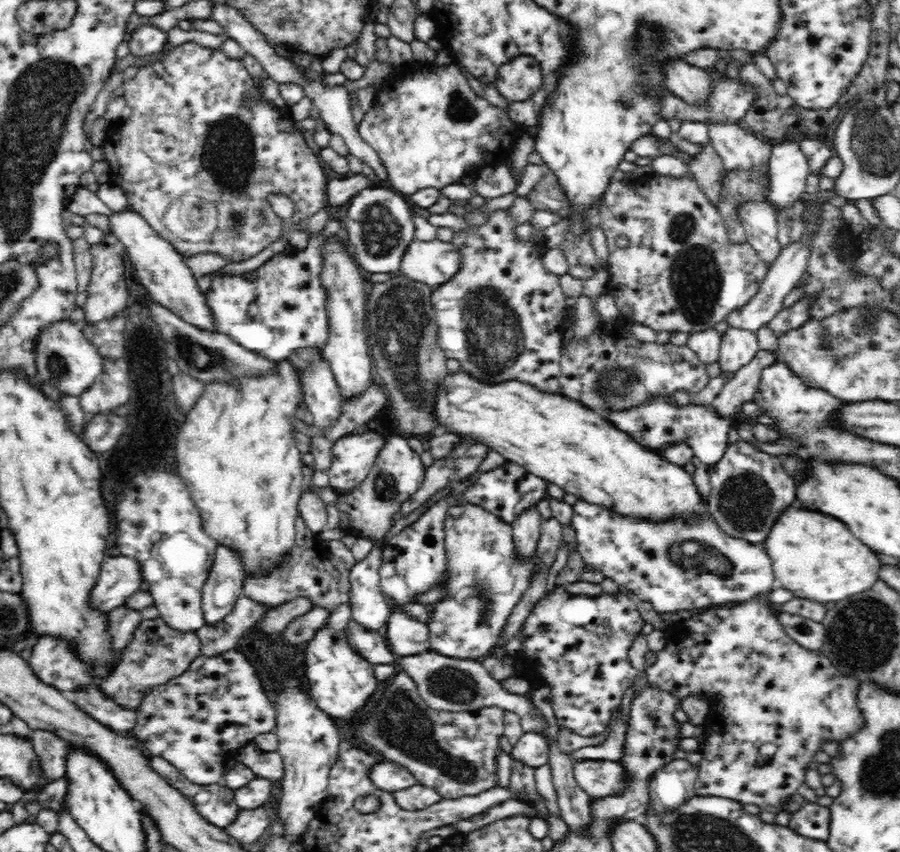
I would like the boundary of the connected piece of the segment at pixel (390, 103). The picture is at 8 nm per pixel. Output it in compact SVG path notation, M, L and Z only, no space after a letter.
M455 62L438 66L436 70L423 69L392 84L382 84L376 91L372 112L364 115L357 128L362 138L377 152L388 174L388 185L400 194L412 195L427 186L441 190L459 180L466 163L474 163L480 168L501 162L510 154L520 131L509 119L506 109L492 106L472 91L466 75Z

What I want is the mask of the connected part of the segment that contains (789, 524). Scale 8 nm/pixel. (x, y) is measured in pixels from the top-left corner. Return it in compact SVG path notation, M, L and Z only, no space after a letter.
M790 508L778 518L776 526L772 526L763 544L771 560L776 585L792 590L796 598L822 605L838 602L870 590L879 579L880 554L870 550L870 546L858 540L836 518Z

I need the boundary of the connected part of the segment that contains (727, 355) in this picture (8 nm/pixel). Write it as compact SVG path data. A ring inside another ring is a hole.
M729 325L722 332L718 358L727 377L731 377L733 370L748 363L758 349L759 343L754 331Z

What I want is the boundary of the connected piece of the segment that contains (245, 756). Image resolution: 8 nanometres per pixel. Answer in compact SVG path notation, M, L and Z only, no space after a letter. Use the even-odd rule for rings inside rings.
M253 739L242 742L233 753L233 757L238 762L250 767L258 776L272 779L274 782L283 776L281 755L277 751L260 750Z

